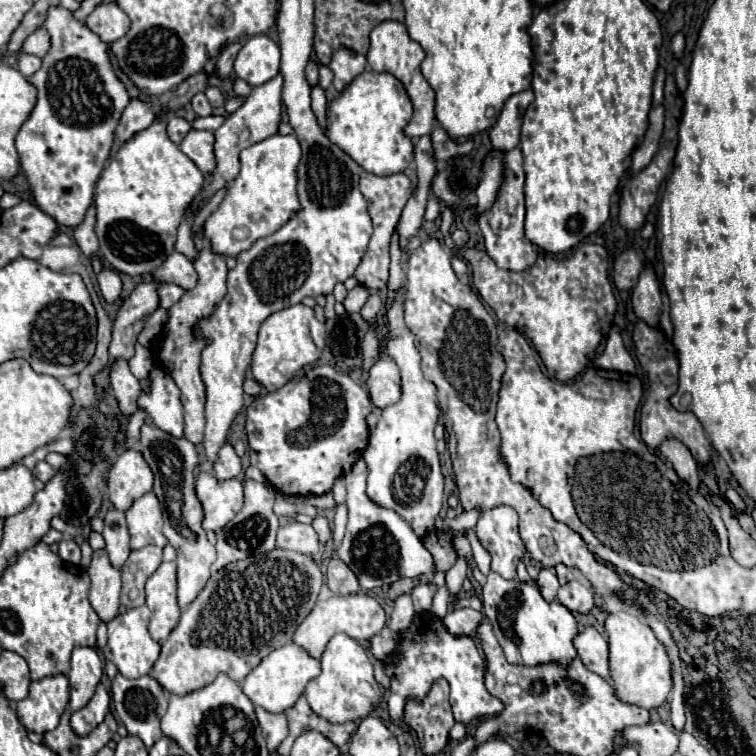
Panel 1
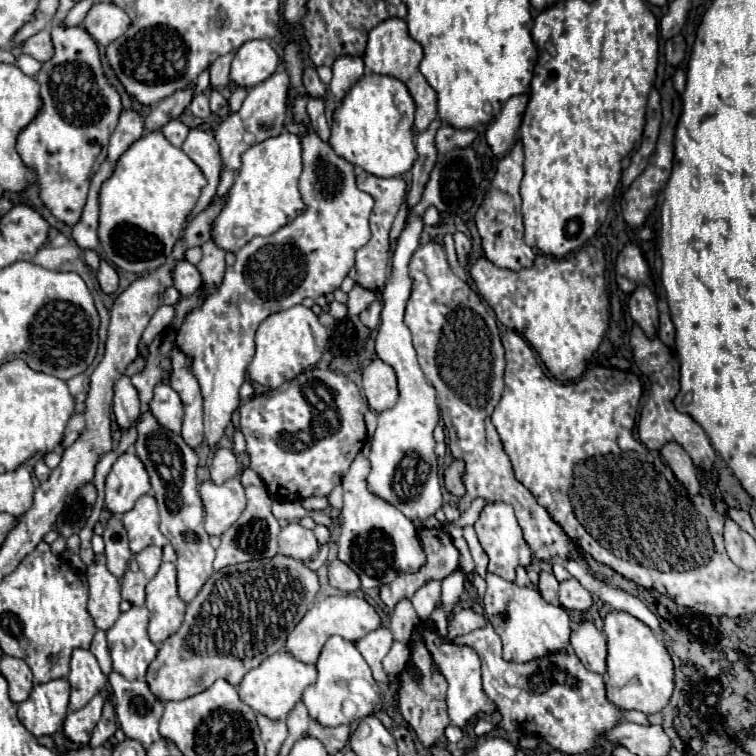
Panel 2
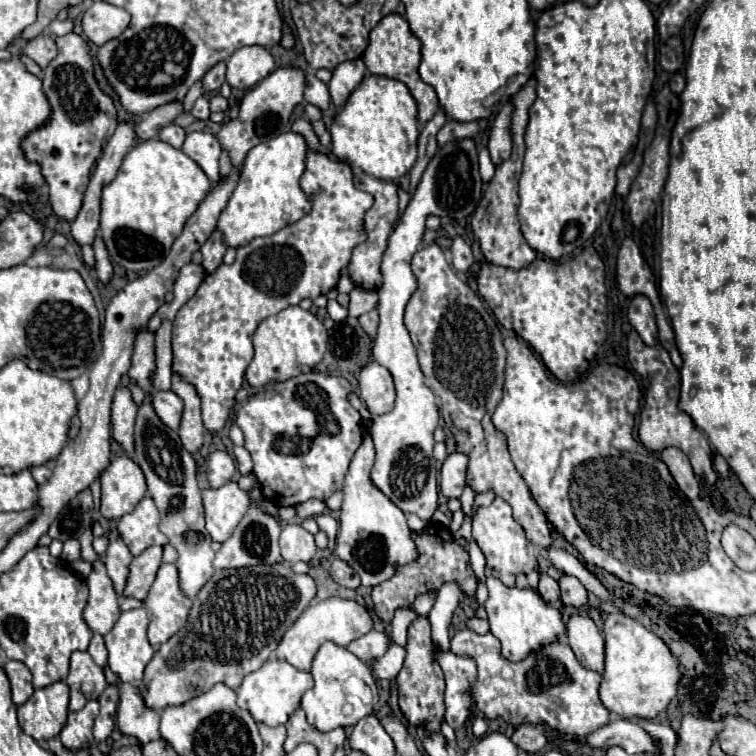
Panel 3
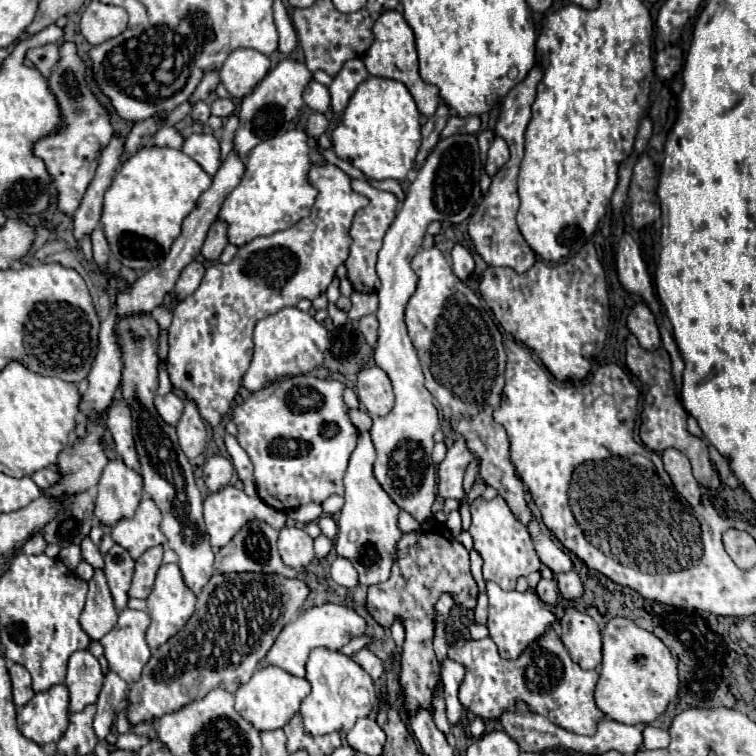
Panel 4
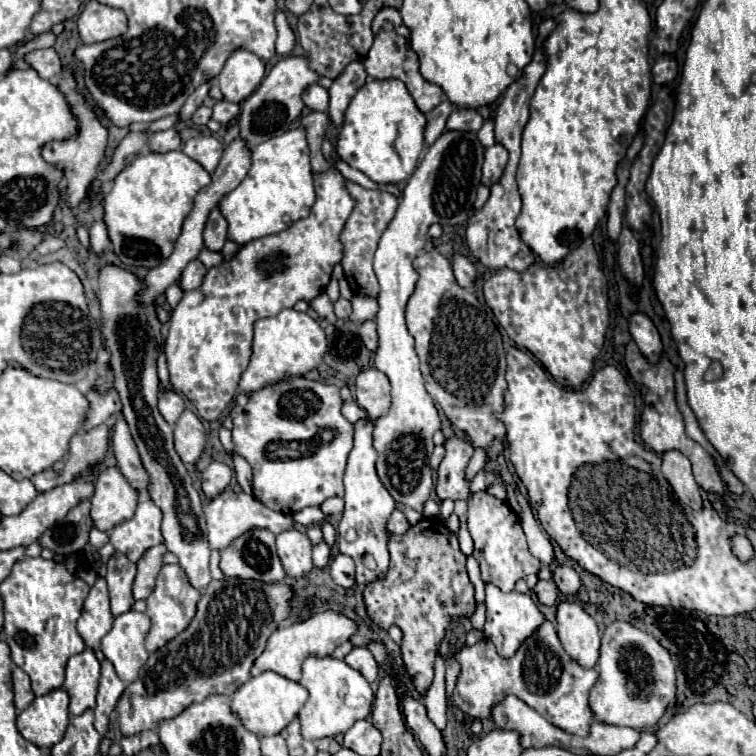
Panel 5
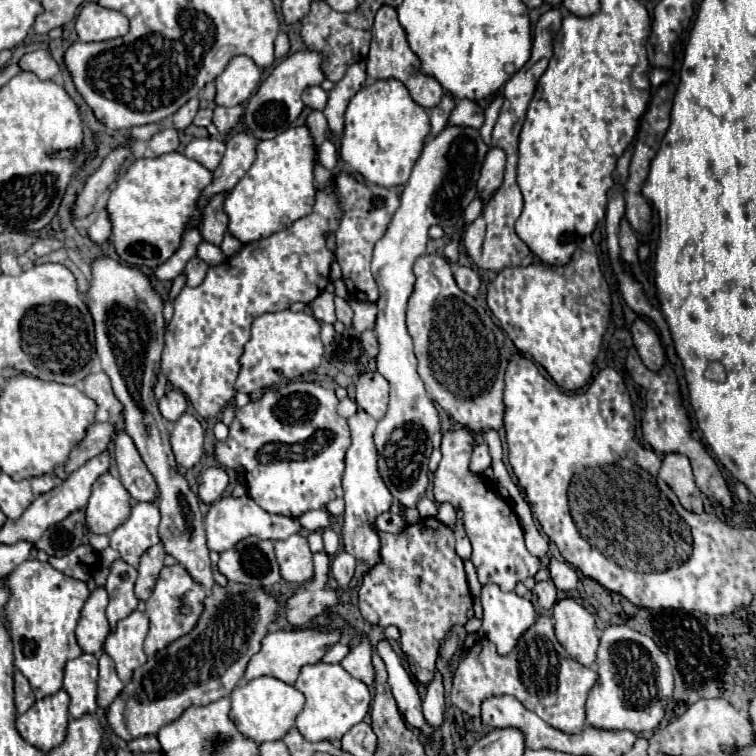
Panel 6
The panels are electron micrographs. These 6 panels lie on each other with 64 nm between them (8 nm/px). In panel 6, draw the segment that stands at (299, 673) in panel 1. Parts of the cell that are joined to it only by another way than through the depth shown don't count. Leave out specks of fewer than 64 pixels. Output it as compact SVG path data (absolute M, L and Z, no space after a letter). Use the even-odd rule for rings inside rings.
M262 676L262 678L250 680L246 686L244 684L238 686L230 694L230 698L232 698L230 720L236 724L242 736L248 736L248 740L254 740L256 744L282 740L288 728L294 726L294 720L304 706L304 696L294 686L284 684L272 676Z

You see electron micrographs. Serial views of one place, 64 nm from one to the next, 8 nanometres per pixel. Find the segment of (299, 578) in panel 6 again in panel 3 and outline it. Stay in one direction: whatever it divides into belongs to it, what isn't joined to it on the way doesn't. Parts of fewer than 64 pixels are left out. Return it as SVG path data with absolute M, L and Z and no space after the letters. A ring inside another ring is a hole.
M286 524L282 526L280 534L280 552L284 562L294 564L294 562L310 562L318 548L314 544L314 536L306 532L300 524Z

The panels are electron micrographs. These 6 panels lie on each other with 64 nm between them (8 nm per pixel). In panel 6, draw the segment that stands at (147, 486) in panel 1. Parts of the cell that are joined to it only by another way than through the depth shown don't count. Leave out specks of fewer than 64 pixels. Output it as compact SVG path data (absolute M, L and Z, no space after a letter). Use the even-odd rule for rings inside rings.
M102 474L92 486L92 494L86 506L86 526L90 534L110 534L130 516L130 494L122 482L108 474Z

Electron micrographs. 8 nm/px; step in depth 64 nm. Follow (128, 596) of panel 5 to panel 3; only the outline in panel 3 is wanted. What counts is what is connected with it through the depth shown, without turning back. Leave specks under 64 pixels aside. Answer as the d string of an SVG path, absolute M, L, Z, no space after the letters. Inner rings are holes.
M116 530L108 532L108 540L110 540L110 546L108 546L108 552L104 554L102 560L104 560L104 566L108 570L110 580L114 584L116 594L122 598L124 586L126 586L126 580L128 580L128 566L132 562L132 554L130 554L128 546L120 540Z

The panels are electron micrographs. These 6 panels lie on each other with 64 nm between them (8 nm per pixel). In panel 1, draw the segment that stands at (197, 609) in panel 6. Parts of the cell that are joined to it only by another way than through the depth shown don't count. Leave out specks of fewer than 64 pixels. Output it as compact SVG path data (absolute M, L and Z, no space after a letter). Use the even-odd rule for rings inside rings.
M162 562L146 582L146 606L152 610L150 636L162 642L180 620L176 602L176 562Z

